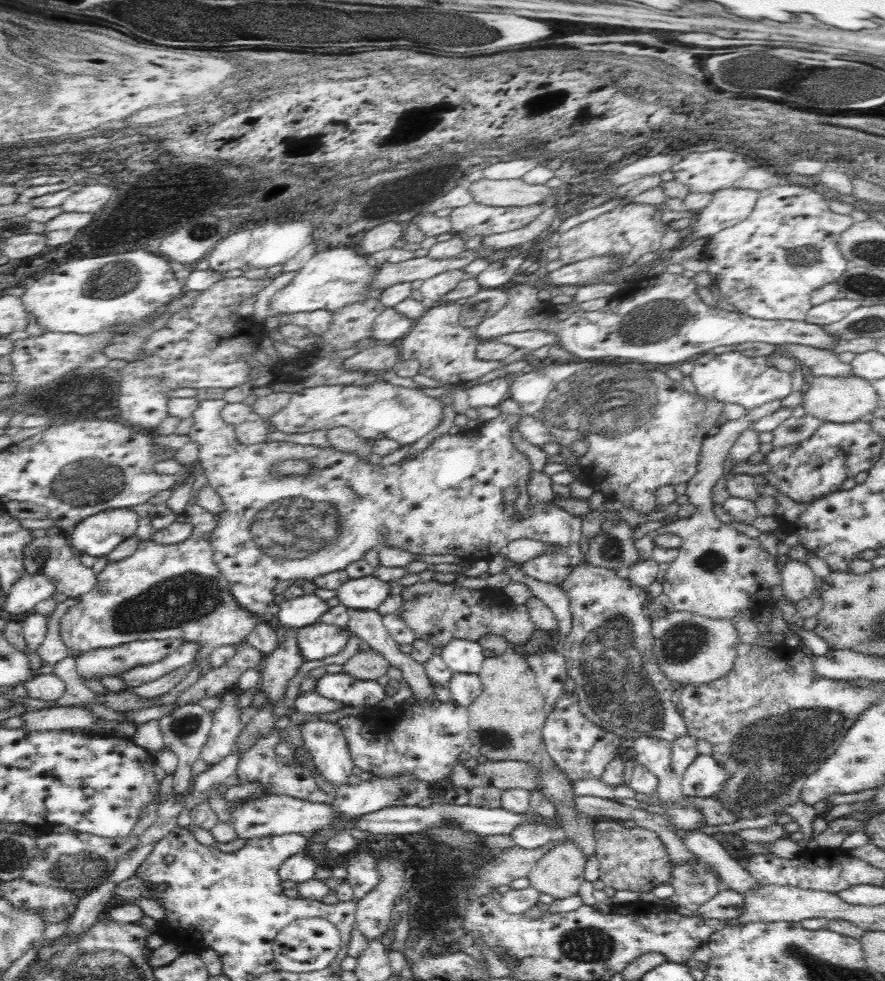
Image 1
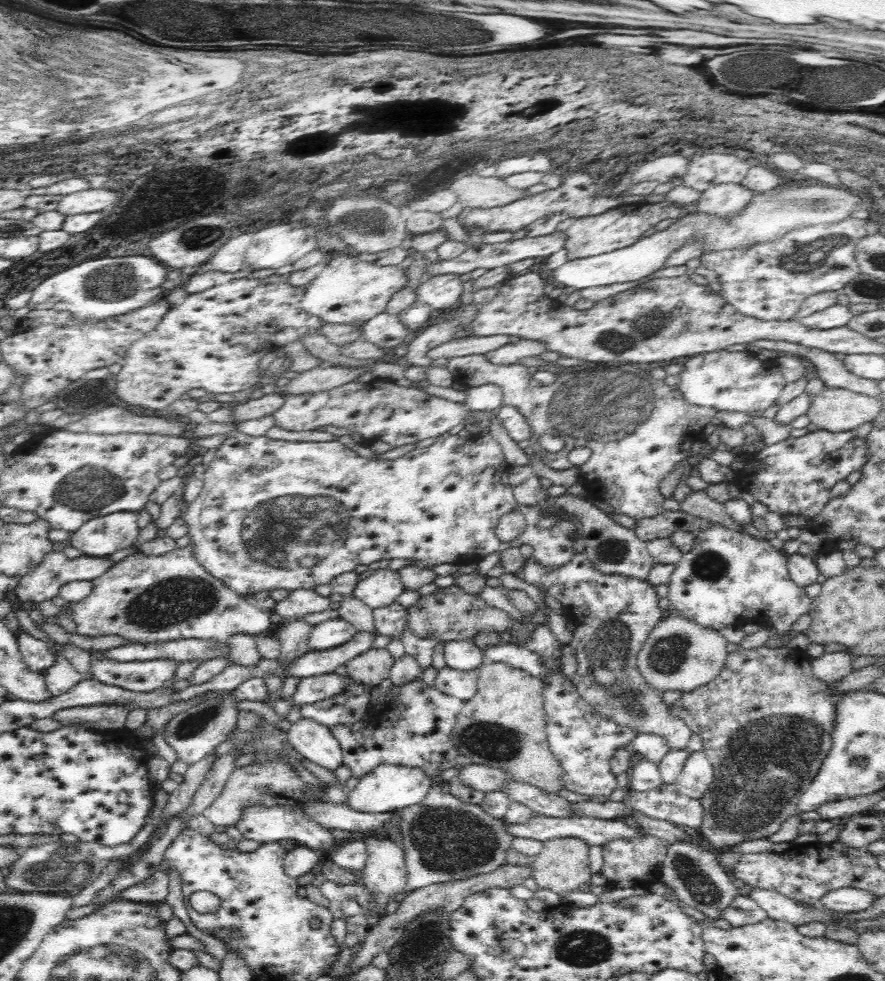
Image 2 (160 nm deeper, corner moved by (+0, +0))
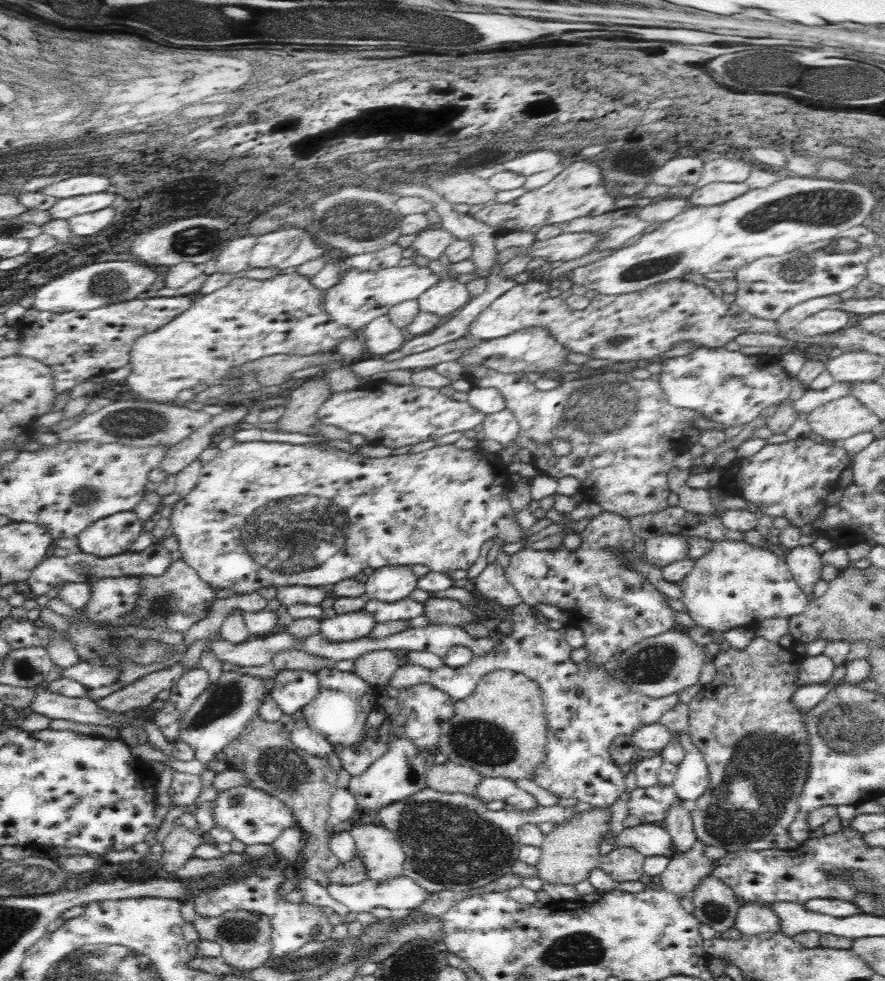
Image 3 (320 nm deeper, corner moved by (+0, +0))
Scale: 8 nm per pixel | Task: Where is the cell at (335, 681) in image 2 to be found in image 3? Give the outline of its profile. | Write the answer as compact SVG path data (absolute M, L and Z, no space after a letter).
M306 670L301 671L280 671L276 676L271 690L273 702L280 708L280 711L286 715L298 716L300 710L307 706L319 692L318 679L316 675Z

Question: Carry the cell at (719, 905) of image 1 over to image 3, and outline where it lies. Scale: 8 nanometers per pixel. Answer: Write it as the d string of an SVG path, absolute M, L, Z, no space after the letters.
M748 903L738 909L735 929L742 935L774 934L781 930L781 922L768 906Z

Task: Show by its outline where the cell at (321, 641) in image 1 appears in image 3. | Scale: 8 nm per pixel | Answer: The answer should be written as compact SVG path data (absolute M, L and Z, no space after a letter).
M363 607L356 612L321 620L320 630L328 640L344 642L370 636L377 620Z

